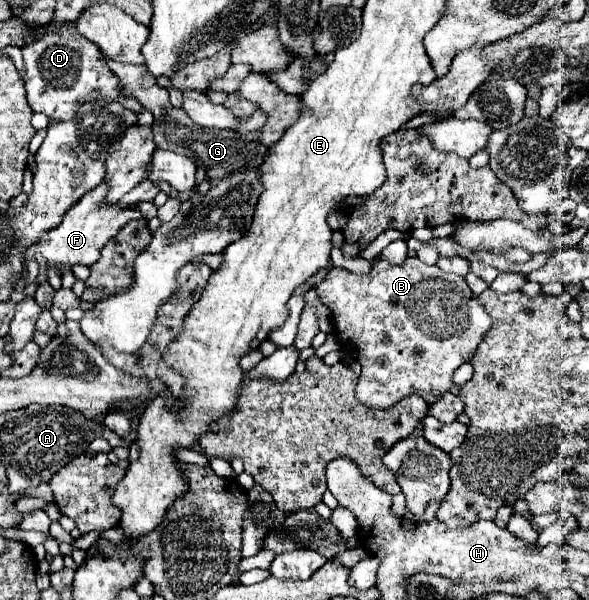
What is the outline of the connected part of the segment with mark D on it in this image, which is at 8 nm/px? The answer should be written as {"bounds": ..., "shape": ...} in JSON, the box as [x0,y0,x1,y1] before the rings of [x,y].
{"bounds":[22,24,120,120],"shape":[[[60,24],[38,40],[24,44],[22,58],[26,64],[24,86],[28,104],[34,112],[42,112],[52,120],[70,120],[86,100],[96,100],[98,96],[116,100],[120,96],[118,78],[102,64],[98,46],[90,44],[90,40],[68,24]]]}

